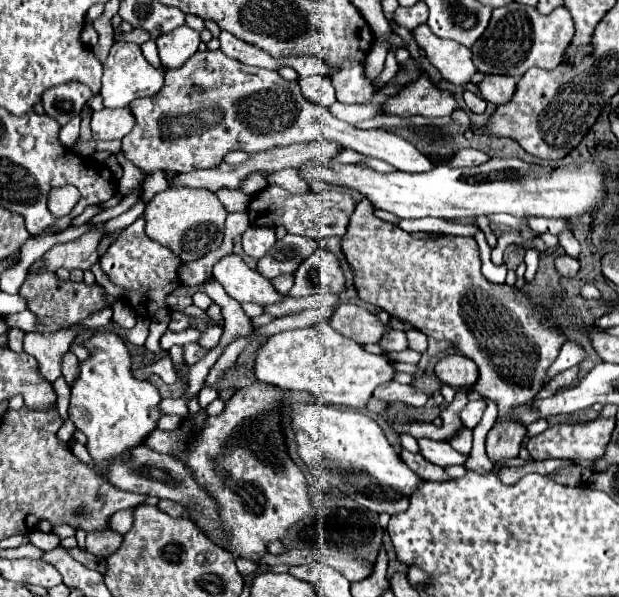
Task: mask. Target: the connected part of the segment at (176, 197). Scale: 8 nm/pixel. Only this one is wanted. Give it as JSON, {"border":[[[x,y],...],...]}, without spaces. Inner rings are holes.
{"border":[[[167,188],[147,202],[143,218],[145,234],[151,240],[169,248],[175,256],[195,256],[195,250],[199,252],[199,256],[205,256],[207,252],[217,250],[221,246],[227,212],[219,198],[209,190]]]}

